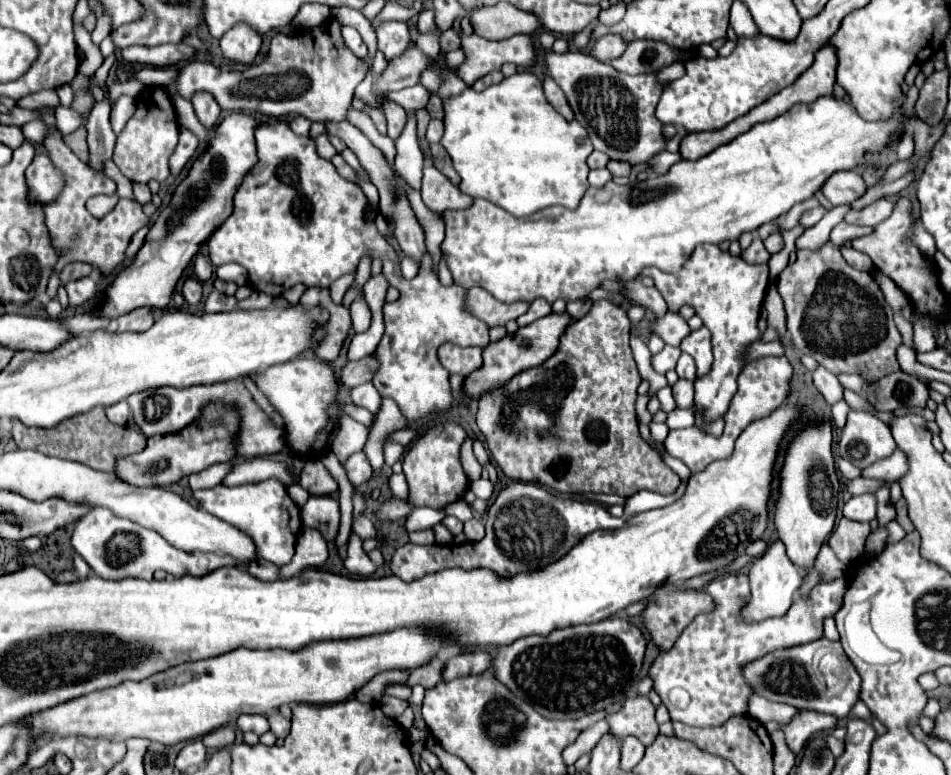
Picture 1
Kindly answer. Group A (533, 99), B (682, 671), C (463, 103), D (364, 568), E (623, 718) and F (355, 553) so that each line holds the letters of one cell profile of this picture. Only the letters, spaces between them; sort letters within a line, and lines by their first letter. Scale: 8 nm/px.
A C
B
D F
E

